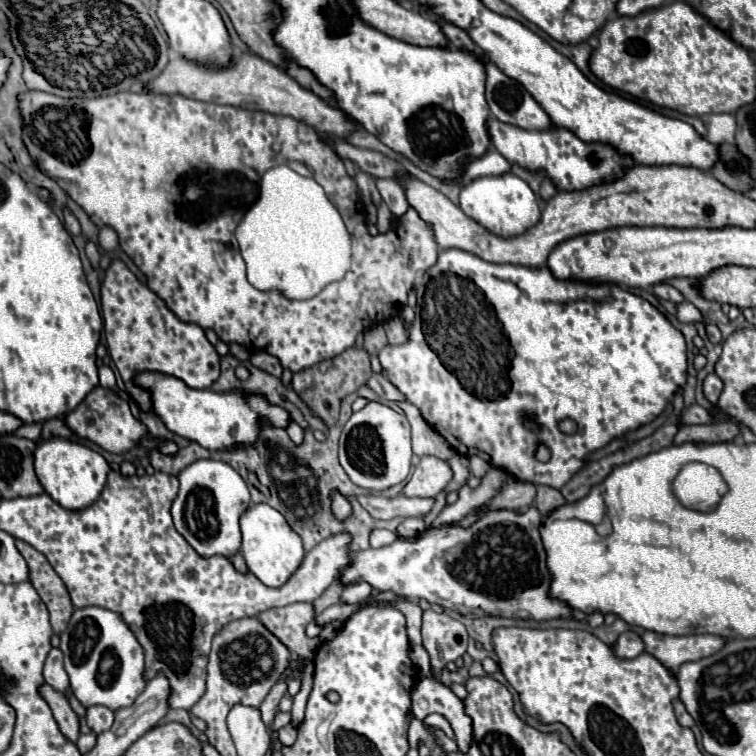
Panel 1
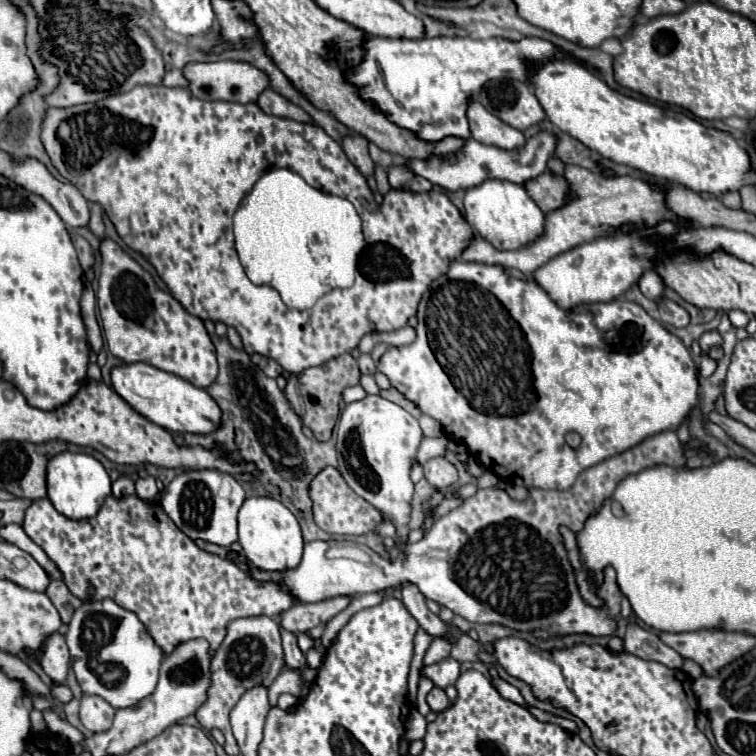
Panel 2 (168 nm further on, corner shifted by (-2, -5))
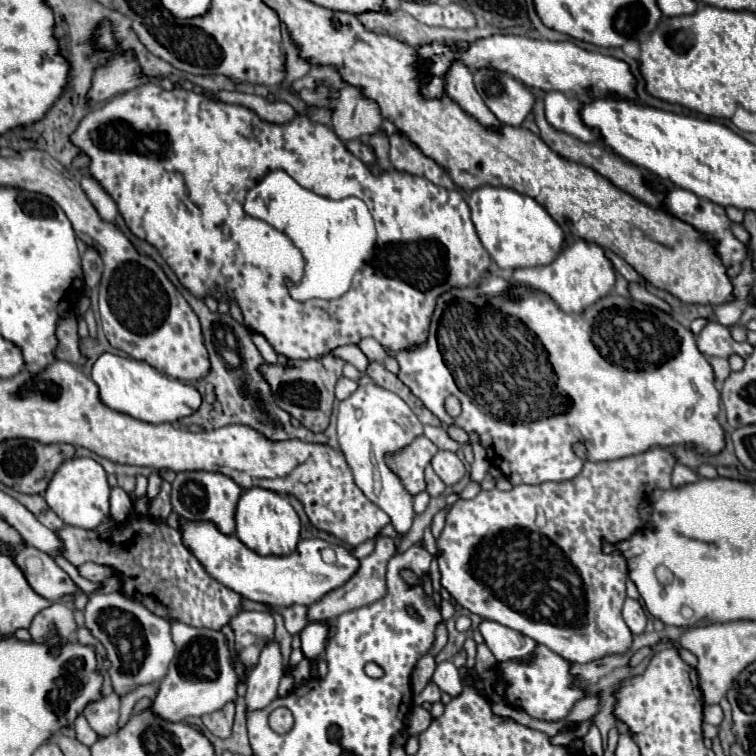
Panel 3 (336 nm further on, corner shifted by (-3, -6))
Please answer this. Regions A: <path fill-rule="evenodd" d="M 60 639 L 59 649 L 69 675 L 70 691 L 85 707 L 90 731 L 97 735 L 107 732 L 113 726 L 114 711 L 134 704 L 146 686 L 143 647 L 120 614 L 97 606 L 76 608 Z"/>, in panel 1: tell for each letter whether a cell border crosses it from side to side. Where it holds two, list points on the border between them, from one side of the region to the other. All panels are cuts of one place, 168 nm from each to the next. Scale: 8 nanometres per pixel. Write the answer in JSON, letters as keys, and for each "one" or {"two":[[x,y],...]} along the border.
{"A":{"two":[[86,709],[90,705],[99,704],[105,705],[113,711]]}}

